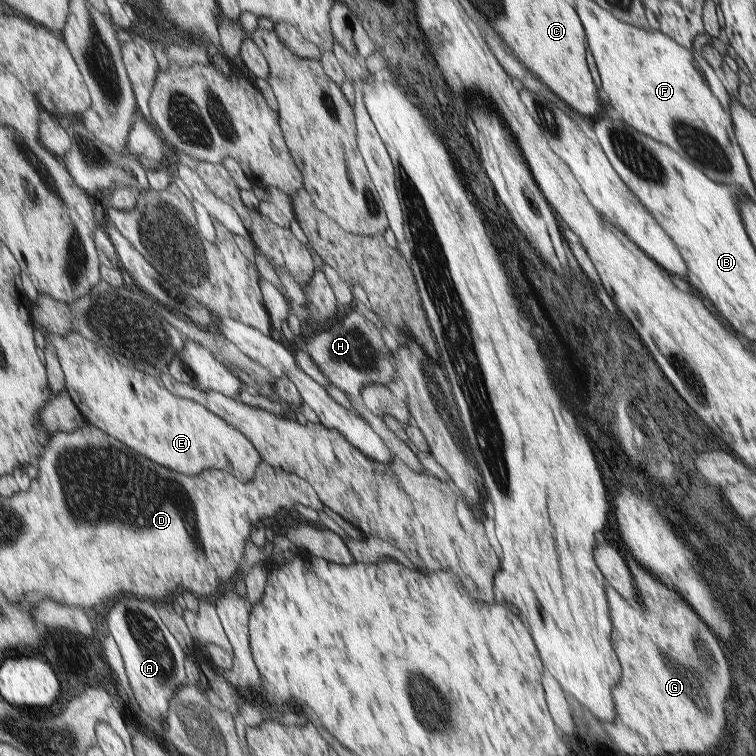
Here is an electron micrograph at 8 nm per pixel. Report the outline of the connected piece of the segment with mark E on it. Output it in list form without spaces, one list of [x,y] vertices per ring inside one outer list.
[[[46,331],[44,335],[56,344],[68,391],[92,425],[115,435],[136,452],[180,470],[182,474],[198,476],[207,470],[218,469],[235,474],[244,484],[254,480],[260,455],[250,440],[227,419],[194,398],[174,394],[163,383],[163,377],[129,367],[83,334],[72,331],[68,336],[60,336]]]

